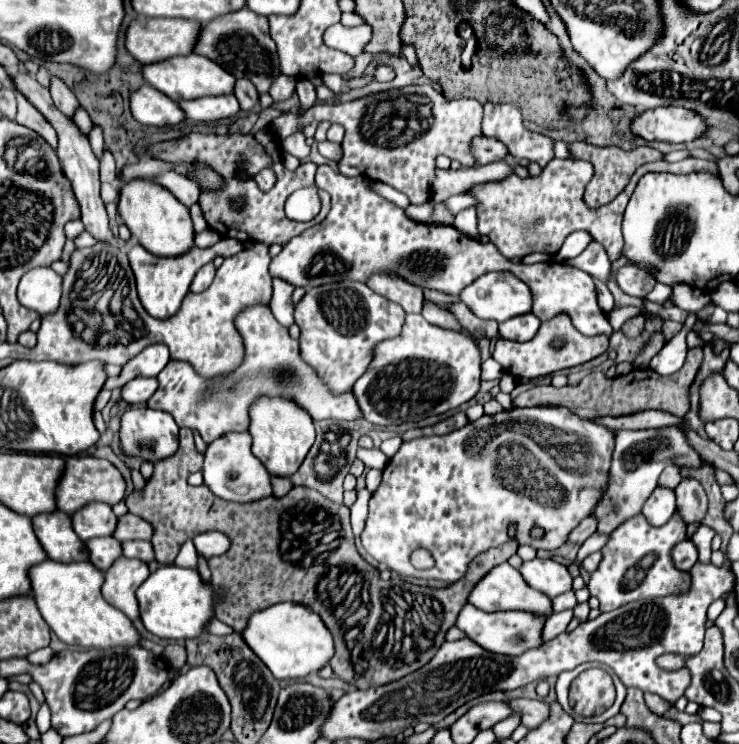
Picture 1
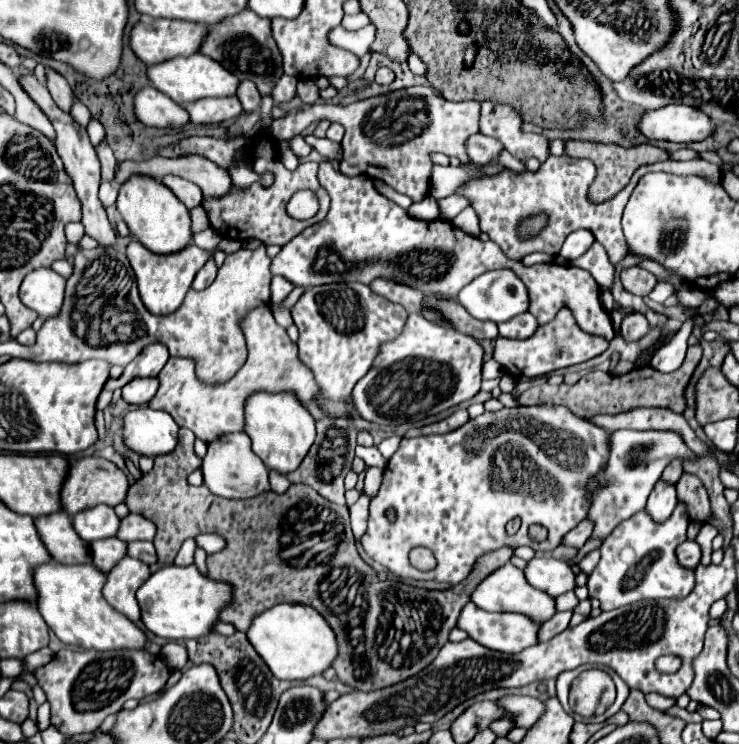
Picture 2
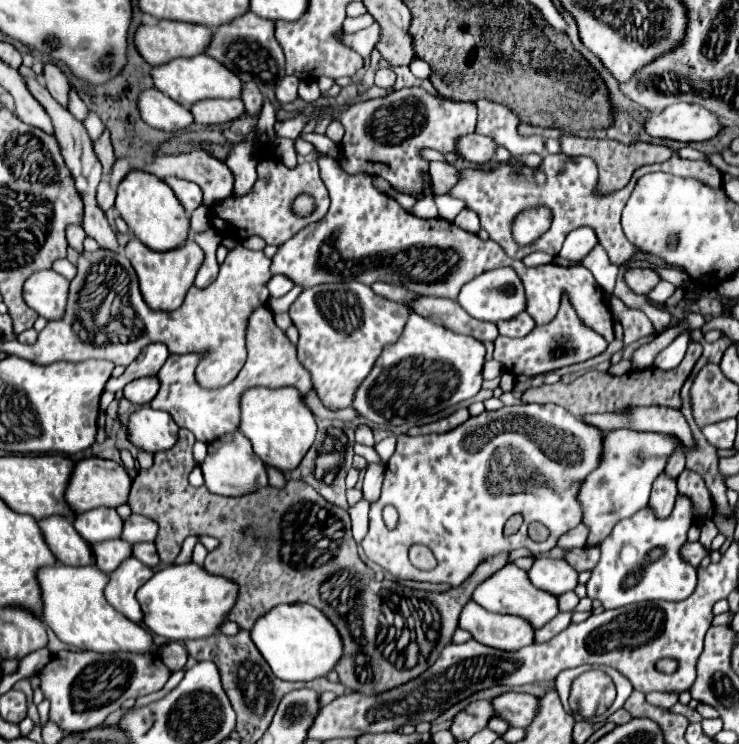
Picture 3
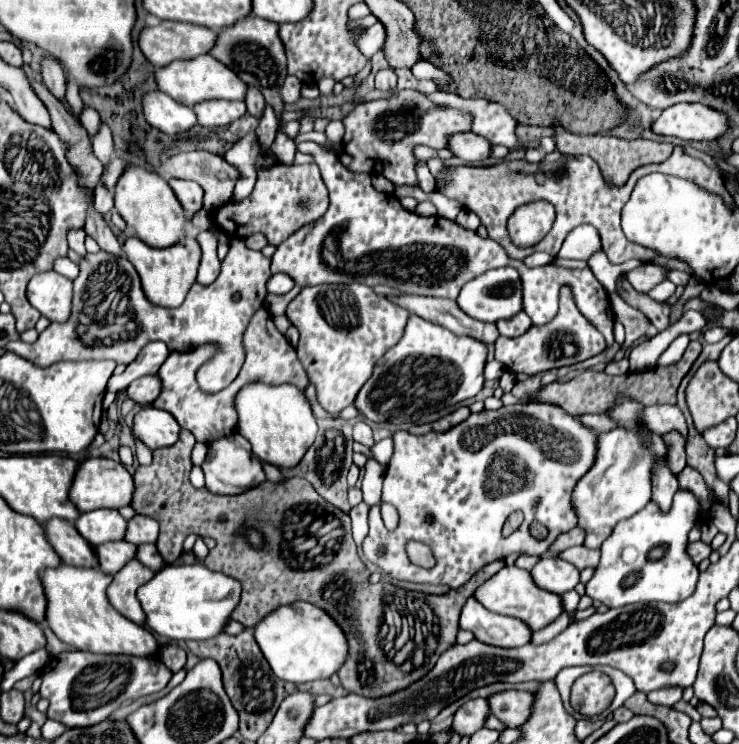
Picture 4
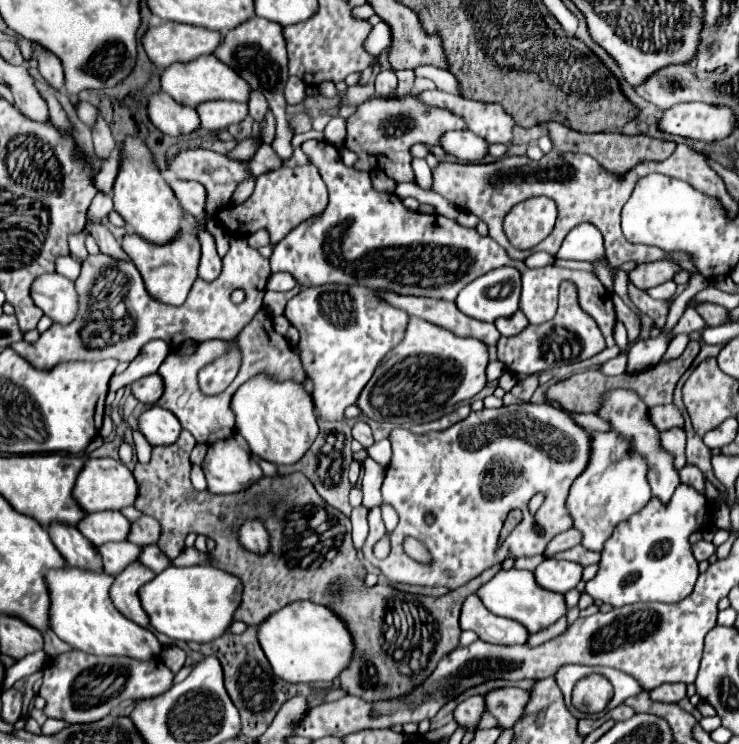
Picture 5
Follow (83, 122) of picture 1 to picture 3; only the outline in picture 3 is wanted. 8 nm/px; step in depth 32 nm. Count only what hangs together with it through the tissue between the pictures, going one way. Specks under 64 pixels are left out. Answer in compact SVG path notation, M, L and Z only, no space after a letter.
M72 88L72 96L70 96L70 106L68 106L68 110L70 110L70 114L72 114L76 120L80 120L80 122L84 122L86 114L88 114L88 108L82 104L82 100L78 98L78 94L76 94L74 88Z

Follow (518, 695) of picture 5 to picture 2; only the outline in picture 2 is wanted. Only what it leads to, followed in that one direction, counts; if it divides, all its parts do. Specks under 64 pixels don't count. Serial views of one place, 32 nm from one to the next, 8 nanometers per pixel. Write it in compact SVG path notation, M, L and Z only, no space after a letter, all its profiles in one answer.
M506 696L498 700L498 704L504 704L504 708L508 708L508 716L512 716L516 724L524 728L532 728L532 724L542 718L546 708L542 700L530 696Z

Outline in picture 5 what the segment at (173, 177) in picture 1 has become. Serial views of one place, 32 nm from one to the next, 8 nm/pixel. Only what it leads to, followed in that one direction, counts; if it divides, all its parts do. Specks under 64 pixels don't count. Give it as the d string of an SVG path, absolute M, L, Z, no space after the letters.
M172 180L170 182L180 206L192 214L192 216L202 216L204 214L204 186L188 180Z

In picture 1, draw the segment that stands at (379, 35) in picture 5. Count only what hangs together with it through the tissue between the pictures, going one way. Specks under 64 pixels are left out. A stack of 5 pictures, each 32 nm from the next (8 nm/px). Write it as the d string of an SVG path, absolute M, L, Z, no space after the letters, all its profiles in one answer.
M336 24L336 26L328 28L326 34L324 34L326 46L330 46L334 50L340 50L340 52L344 50L350 56L362 54L364 42L368 42L368 40L370 40L370 28L366 28L366 26L348 28L348 26Z

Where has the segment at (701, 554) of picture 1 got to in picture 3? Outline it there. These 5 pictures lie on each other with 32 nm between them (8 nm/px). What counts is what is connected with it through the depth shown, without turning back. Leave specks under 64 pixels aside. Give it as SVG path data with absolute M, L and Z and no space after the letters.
M706 520L704 524L702 524L702 530L700 530L700 538L698 538L698 542L708 550L708 556L706 558L710 558L710 542L714 540L714 536L718 534L718 528L716 528L716 524L712 522L712 520Z

